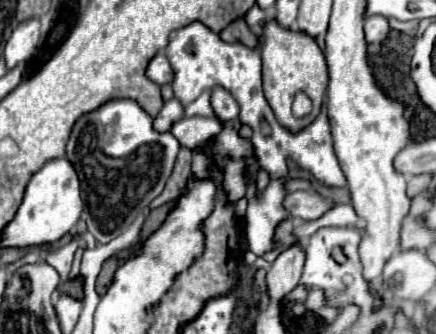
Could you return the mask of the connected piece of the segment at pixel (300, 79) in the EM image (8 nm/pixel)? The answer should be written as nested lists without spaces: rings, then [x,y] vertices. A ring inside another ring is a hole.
[[[268,21],[264,25],[266,41],[262,43],[262,77],[264,77],[264,93],[266,99],[278,119],[280,125],[284,125],[288,131],[298,133],[300,129],[306,129],[320,113],[326,87],[328,87],[328,69],[326,59],[320,47],[312,37],[306,33],[282,29],[276,21]],[[298,91],[304,91],[312,99],[312,113],[304,119],[296,119],[292,115],[292,101]]]

